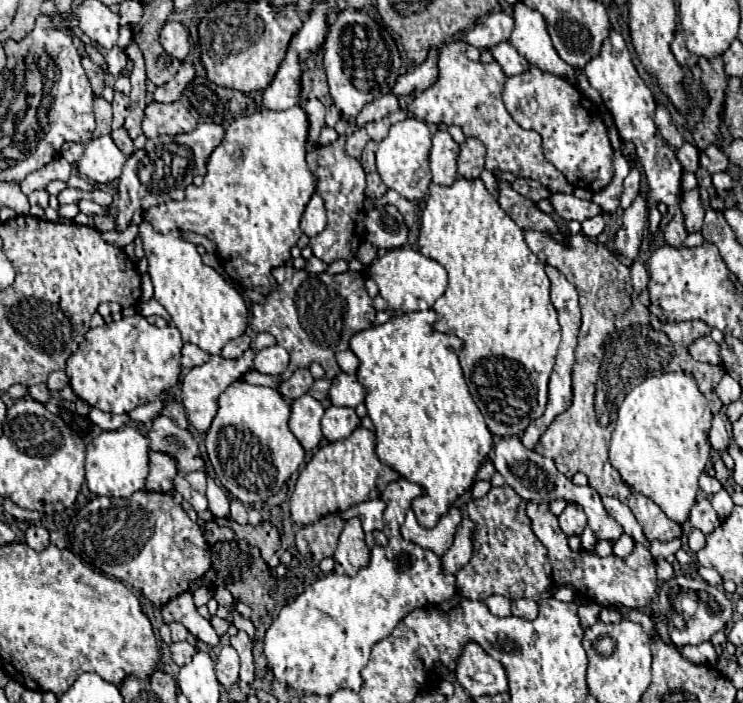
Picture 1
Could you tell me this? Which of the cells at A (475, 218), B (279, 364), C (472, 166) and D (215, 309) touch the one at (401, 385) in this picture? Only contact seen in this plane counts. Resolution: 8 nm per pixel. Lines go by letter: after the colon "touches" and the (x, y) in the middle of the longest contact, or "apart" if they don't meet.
A: touches (462, 371)
B: apart
C: apart
D: apart

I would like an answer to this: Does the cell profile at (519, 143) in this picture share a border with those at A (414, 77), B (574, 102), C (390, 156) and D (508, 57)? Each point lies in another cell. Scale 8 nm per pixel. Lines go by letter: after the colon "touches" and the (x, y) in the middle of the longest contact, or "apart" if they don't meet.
A: touches (437, 75)
B: touches (538, 133)
C: touches (422, 120)
D: touches (501, 67)

